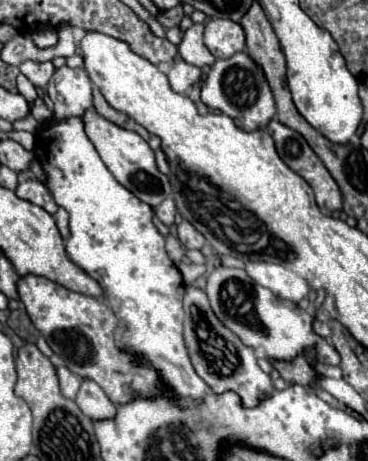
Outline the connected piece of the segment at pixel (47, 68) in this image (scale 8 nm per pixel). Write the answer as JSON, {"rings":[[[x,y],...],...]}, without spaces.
{"rings":[[[22,62],[20,66],[20,72],[36,86],[36,88],[44,88],[50,80],[50,76],[54,74],[54,64],[52,62],[42,62],[42,64],[36,64],[36,62]]]}

